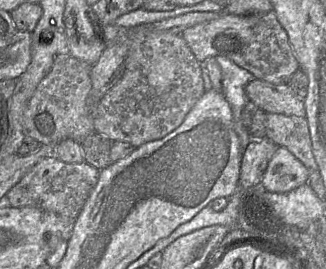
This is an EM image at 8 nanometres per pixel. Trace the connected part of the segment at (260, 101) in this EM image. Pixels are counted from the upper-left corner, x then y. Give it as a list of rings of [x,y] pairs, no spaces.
[[[253,79],[245,86],[249,100],[266,113],[305,117],[304,99],[293,93],[287,83],[273,84]]]

